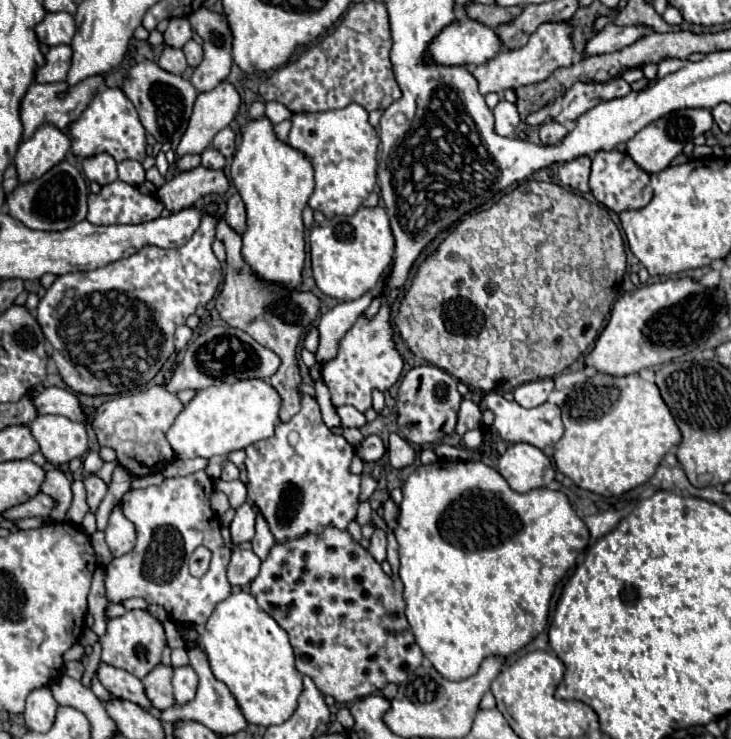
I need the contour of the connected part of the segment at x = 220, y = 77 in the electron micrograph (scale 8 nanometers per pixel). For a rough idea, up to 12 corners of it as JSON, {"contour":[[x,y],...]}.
{"contour":[[205,6],[191,16],[203,38],[203,62],[191,74],[199,92],[213,90],[233,66],[225,14]]}

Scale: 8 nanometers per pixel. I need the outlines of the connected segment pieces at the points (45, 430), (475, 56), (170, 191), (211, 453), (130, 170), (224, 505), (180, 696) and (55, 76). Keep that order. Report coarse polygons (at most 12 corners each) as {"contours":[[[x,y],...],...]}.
{"contours":[[[37,416],[31,430],[51,464],[87,452],[83,422]],[[457,20],[429,46],[443,66],[487,64],[501,52],[495,32]],[[197,166],[167,180],[157,198],[179,212],[225,194],[223,170]],[[265,380],[199,390],[167,430],[175,458],[215,458],[269,438]],[[123,160],[119,178],[131,186],[145,182],[145,170],[137,160]],[[215,490],[211,508],[223,516],[231,508],[227,494]],[[191,666],[175,668],[173,688],[177,704],[187,704],[197,692]],[[49,48],[45,64],[35,70],[35,82],[63,82],[69,70],[71,48]]]}

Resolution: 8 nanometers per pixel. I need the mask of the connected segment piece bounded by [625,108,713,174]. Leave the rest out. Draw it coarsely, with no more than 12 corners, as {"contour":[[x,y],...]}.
{"contour":[[675,110],[639,130],[625,152],[647,174],[663,172],[709,110]]}

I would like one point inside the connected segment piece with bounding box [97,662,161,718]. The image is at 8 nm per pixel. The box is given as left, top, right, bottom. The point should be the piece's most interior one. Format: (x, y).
(122, 684)

